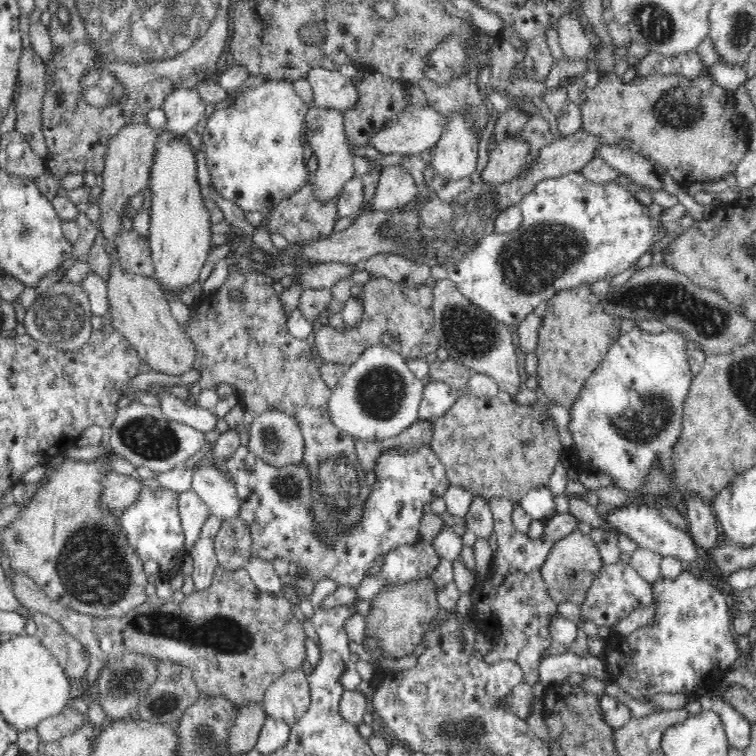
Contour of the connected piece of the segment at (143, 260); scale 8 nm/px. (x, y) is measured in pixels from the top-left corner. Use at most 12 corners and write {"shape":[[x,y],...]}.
{"shape":[[125,231],[119,244],[123,268],[155,277],[149,238]]}

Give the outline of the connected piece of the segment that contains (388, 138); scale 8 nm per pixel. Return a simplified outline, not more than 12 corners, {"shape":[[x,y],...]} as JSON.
{"shape":[[410,106],[370,136],[380,154],[432,150],[445,116]]}

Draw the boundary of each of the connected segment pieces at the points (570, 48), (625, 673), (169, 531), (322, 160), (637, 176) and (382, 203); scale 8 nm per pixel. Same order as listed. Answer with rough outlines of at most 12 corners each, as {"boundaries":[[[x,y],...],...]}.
{"boundaries":[[[570,7],[556,30],[563,57],[582,59],[591,38],[578,11]],[[688,566],[656,616],[614,634],[630,700],[705,690],[738,658],[727,594]],[[147,483],[120,511],[144,571],[178,573],[185,532],[178,493]],[[318,105],[304,137],[316,154],[315,195],[327,201],[354,176],[343,111]],[[599,147],[603,157],[639,187],[662,190],[656,166],[628,147]],[[400,165],[381,169],[370,208],[409,203],[416,183]]]}

